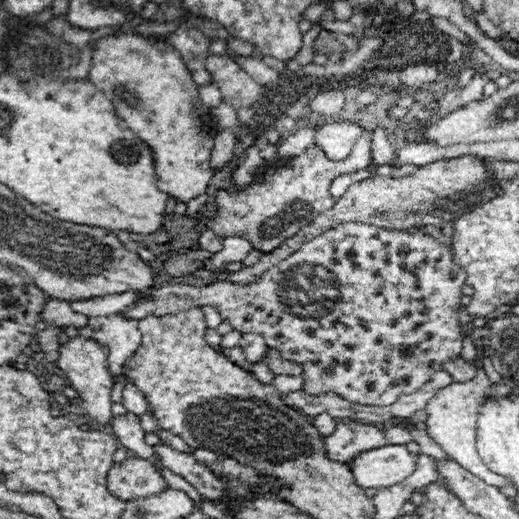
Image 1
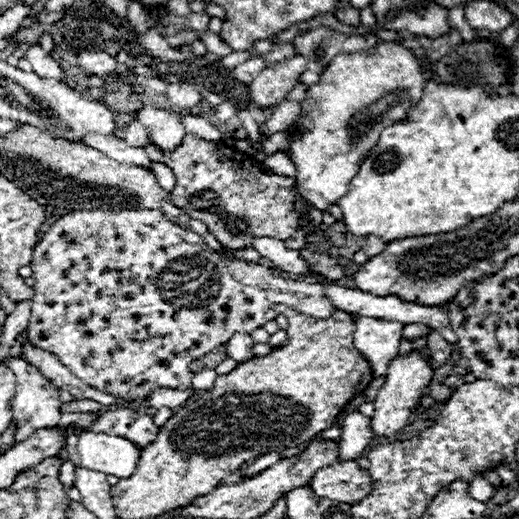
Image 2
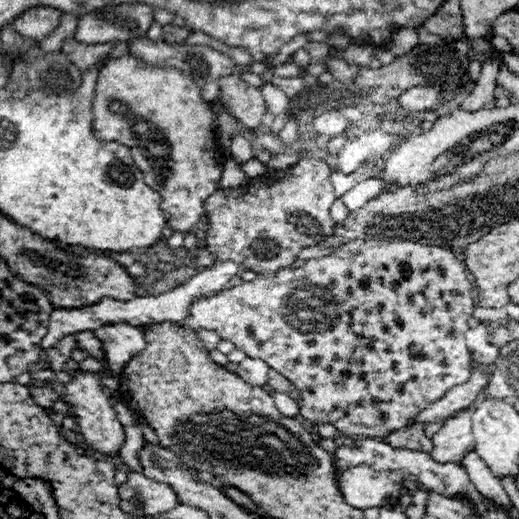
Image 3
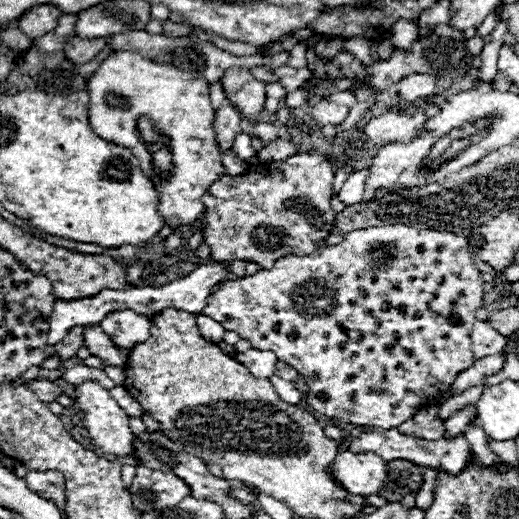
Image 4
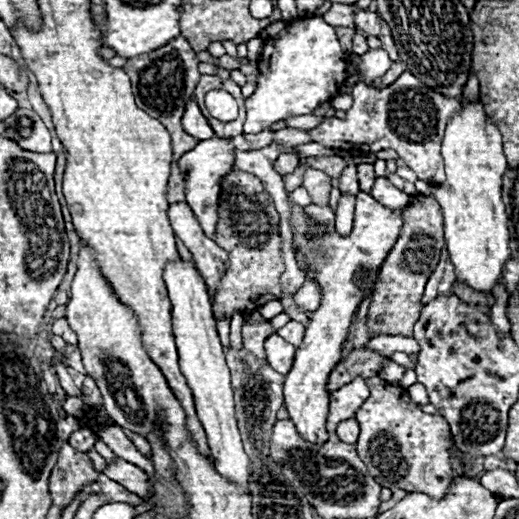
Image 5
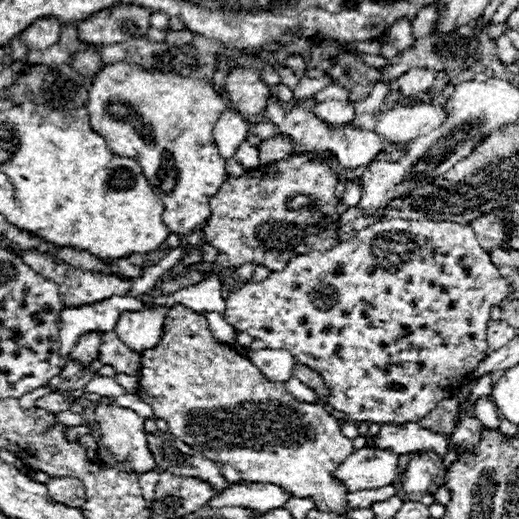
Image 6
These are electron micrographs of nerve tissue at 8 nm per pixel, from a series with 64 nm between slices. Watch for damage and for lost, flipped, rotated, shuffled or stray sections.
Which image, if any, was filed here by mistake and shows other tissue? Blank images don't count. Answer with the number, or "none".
5

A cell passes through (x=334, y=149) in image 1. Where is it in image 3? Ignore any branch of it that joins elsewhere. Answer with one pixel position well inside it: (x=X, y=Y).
(x=358, y=149)

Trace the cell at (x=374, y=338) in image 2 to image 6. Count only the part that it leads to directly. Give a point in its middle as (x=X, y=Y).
(x=141, y=331)

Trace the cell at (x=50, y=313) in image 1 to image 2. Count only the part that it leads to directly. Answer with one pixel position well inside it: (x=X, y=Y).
(x=414, y=332)

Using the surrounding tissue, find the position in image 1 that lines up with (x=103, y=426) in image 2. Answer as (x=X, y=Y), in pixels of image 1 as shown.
(x=383, y=440)

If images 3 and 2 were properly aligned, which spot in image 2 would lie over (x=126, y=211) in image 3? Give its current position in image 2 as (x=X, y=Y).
(x=380, y=199)

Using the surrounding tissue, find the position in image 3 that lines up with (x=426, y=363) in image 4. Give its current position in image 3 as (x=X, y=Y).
(x=421, y=376)

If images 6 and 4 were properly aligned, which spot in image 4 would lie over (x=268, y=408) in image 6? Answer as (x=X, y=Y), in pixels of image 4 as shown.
(x=252, y=406)

